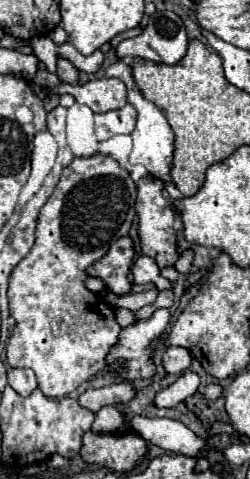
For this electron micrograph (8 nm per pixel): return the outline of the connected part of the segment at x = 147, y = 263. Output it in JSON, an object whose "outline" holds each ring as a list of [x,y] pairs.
{"outline":[[[139,256],[131,268],[131,274],[133,274],[133,280],[135,284],[153,284],[157,290],[165,290],[165,288],[171,288],[171,282],[165,280],[159,272],[159,266],[155,264],[153,258],[147,258],[147,256]]]}

